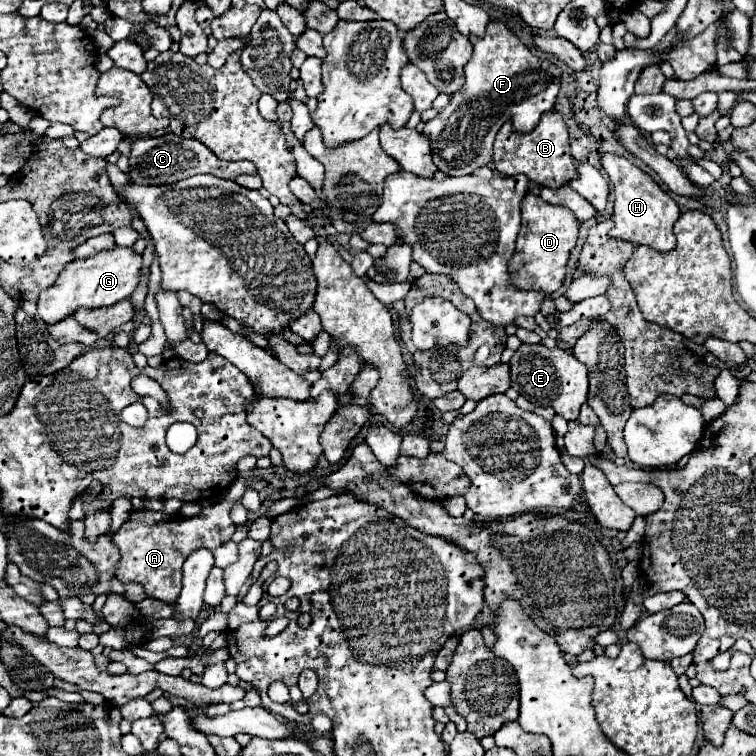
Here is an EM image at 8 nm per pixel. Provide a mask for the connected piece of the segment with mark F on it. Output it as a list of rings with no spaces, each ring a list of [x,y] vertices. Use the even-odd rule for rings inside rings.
[[[490,22],[486,28],[486,36],[470,36],[470,42],[474,46],[474,54],[464,68],[466,82],[462,90],[456,92],[448,106],[434,120],[426,122],[422,130],[422,134],[430,138],[432,158],[436,166],[448,176],[468,176],[476,168],[488,166],[488,162],[492,160],[492,144],[502,124],[508,122],[510,116],[518,116],[518,134],[528,134],[538,124],[540,116],[554,108],[560,90],[560,68],[554,66],[550,60],[532,56],[532,52],[502,22]]]

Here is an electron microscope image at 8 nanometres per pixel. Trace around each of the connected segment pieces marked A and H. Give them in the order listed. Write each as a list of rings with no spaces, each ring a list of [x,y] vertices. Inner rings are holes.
[[[238,477],[225,492],[223,502],[204,506],[198,516],[182,518],[164,511],[134,510],[130,518],[112,534],[116,546],[120,546],[120,570],[116,578],[120,582],[136,582],[144,588],[148,598],[174,604],[182,590],[182,564],[198,548],[216,550],[220,544],[228,542],[236,530],[236,524],[230,520],[230,508],[246,491],[245,479]]]
[[[604,154],[602,166],[610,176],[610,184],[614,186],[614,194],[616,194],[614,214],[612,214],[614,228],[610,230],[610,236],[630,242],[634,246],[644,244],[658,252],[670,252],[676,246],[676,236],[672,228],[680,216],[678,204],[670,198],[668,192],[664,192],[646,172],[642,172],[630,160],[616,154]]]

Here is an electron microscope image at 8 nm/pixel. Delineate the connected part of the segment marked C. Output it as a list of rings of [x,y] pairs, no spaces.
[[[172,132],[160,138],[136,138],[132,142],[132,152],[128,162],[130,162],[130,172],[128,172],[130,182],[144,184],[144,186],[174,184],[196,174],[212,174],[222,180],[236,180],[240,174],[256,174],[256,168],[252,166],[252,162],[246,162],[246,160],[224,162],[216,158],[202,142],[194,138],[178,138]]]

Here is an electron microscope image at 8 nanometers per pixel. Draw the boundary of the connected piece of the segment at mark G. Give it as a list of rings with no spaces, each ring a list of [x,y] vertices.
[[[116,246],[116,250],[104,250],[100,254],[88,258],[74,258],[56,278],[56,282],[44,290],[38,298],[38,316],[46,324],[60,322],[72,316],[78,308],[102,308],[112,306],[136,290],[140,282],[140,266],[142,256],[136,254],[132,248]]]

